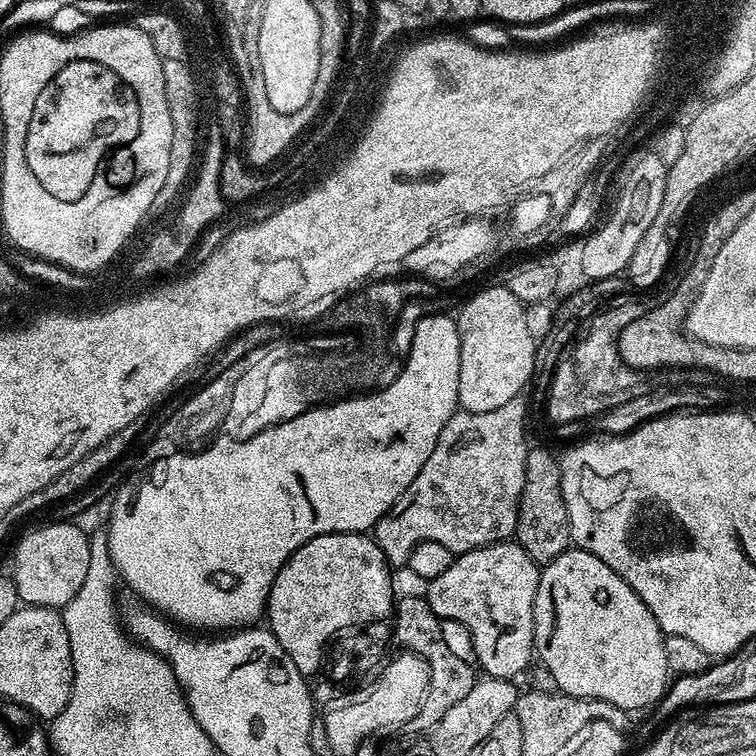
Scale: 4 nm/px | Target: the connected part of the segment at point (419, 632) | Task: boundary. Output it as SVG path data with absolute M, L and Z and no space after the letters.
M423 595L404 596L401 600L399 597L394 604L395 620L396 640L401 644L399 647L423 658L428 667L428 689L431 691L431 696L420 717L417 717L415 721L410 718L406 725L407 731L424 734L435 726L438 718L442 718L442 714L446 714L446 710L451 710L458 702L462 702L462 698L466 698L466 694L470 694L470 690L474 690L478 672L471 663L468 665L448 645L448 640L444 637L445 625L440 617L434 614L434 610L430 610L427 599Z

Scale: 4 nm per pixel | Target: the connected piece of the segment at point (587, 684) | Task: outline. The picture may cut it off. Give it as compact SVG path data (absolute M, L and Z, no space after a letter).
M572 546L543 565L534 598L534 652L539 663L553 674L559 691L568 696L610 702L610 706L618 706L629 714L651 704L659 705L670 683L664 638L646 602L602 558L594 558L594 554Z

